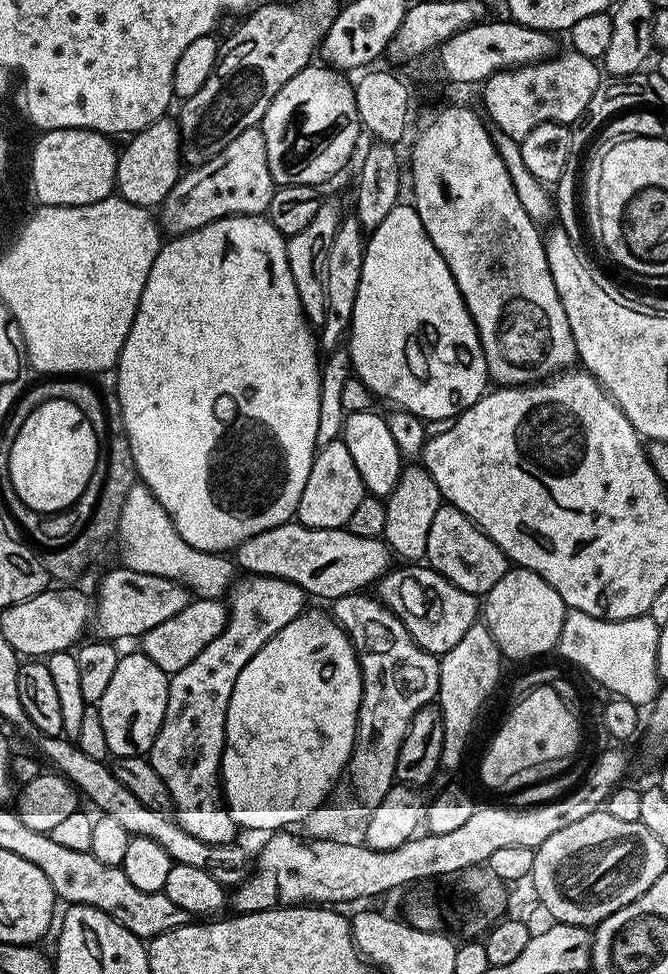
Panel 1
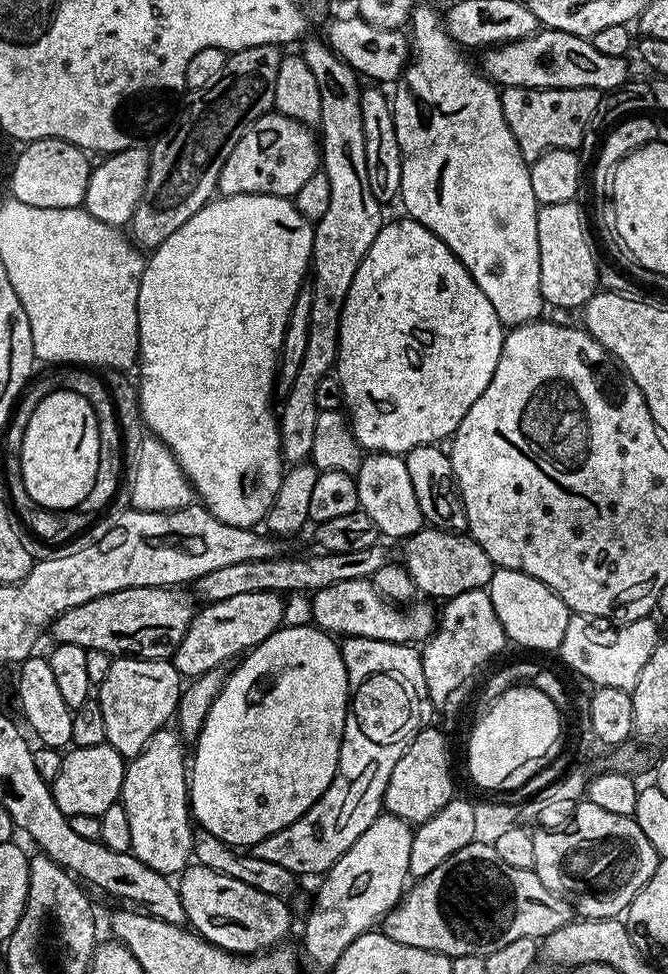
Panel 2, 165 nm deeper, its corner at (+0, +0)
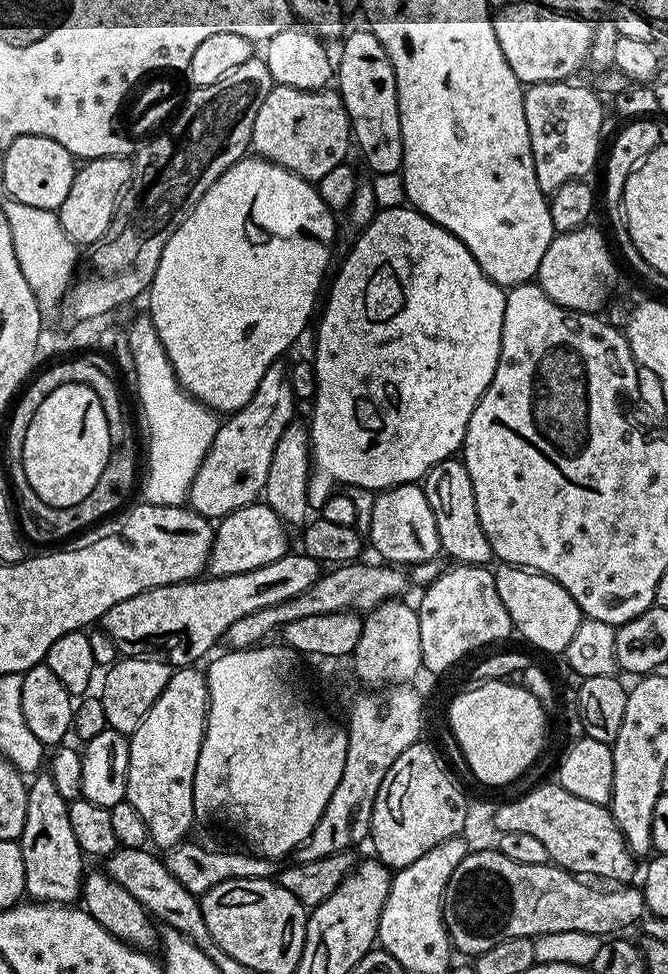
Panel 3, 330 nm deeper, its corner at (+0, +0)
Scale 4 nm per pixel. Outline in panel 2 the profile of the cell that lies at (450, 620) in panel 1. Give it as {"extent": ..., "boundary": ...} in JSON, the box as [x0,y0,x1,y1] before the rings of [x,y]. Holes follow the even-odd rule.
{"extent":[310,578,438,646],"boundary":[[[350,578],[350,582],[334,582],[334,586],[319,588],[311,593],[310,599],[312,599],[311,623],[336,638],[361,636],[382,642],[416,646],[436,631],[438,623],[438,612],[435,607],[432,609],[428,604],[416,603],[411,606],[397,606],[393,601],[385,600],[381,596],[371,579]]]}

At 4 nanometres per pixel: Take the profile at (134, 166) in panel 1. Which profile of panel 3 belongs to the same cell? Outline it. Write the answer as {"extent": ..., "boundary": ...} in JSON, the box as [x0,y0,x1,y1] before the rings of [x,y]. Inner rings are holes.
{"extent":[58,156,132,246],"boundary":[[[107,156],[81,163],[74,182],[70,182],[70,194],[58,210],[62,230],[77,246],[91,246],[106,234],[116,213],[116,206],[124,189],[132,183],[132,160],[122,156]]]}

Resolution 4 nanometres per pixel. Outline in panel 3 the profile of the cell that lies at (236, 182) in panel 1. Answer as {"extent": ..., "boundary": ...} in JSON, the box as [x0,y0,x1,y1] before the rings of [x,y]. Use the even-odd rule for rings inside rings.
{"extent":[250,84,353,182],"boundary":[[[276,84],[270,90],[270,94],[266,94],[262,107],[258,109],[258,118],[254,118],[250,148],[260,159],[282,166],[298,174],[303,180],[318,182],[328,171],[334,170],[334,166],[343,164],[349,159],[348,143],[350,146],[353,140],[352,124],[338,91],[311,92],[310,90],[294,90],[294,86]]]}

